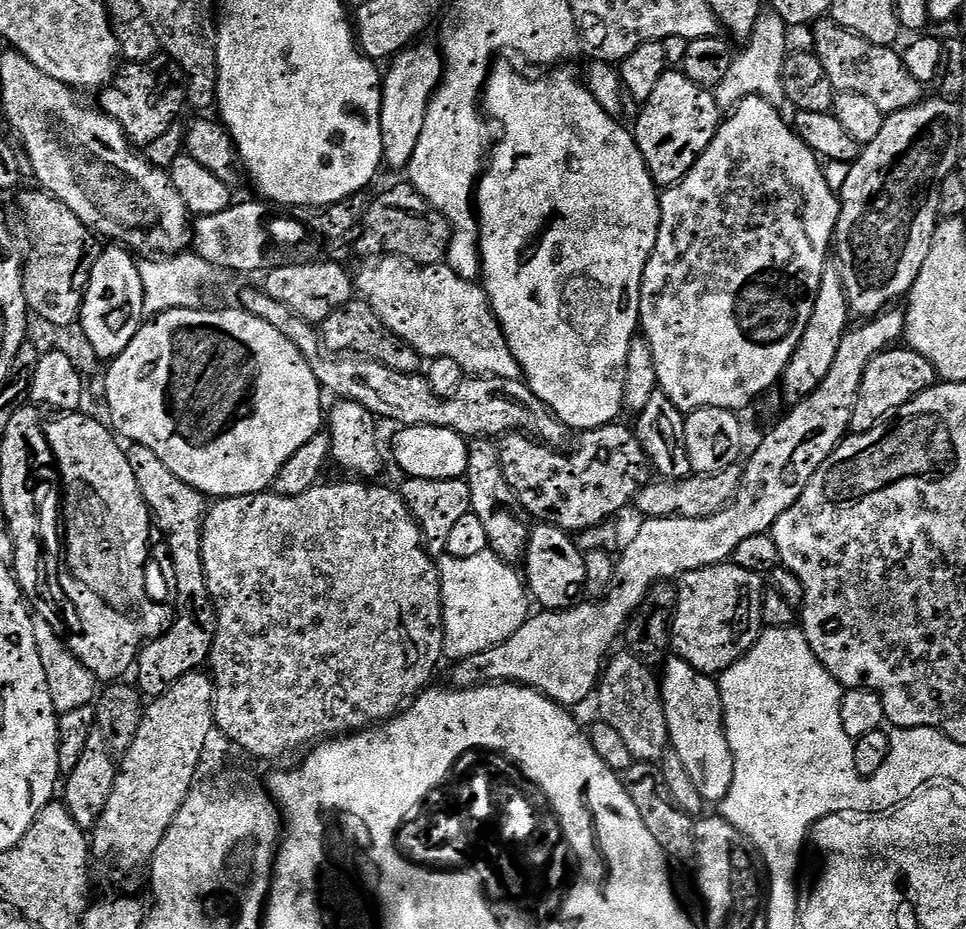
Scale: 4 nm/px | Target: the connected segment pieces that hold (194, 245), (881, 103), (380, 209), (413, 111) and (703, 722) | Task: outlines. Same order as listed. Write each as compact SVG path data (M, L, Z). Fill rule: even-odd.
M263 201L233 203L216 215L197 217L190 230L190 246L196 256L202 258L218 270L234 270L236 272L266 272L270 268L278 268L284 263L306 265L314 259L314 246L310 242L290 247L284 253L268 246L266 218L271 207Z
M830 18L815 21L812 30L813 45L811 44L811 47L816 57L822 62L822 67L826 70L826 75L830 77L830 82L837 93L862 94L862 98L870 98L870 102L874 102L874 106L878 106L878 110L882 110L885 114L901 112L925 99L925 85L920 84L918 78L910 74L910 70L906 70L903 55L899 51L895 52L897 50L895 47L870 42L867 36L859 36L857 32L852 32L849 28L838 26L838 22Z
M407 182L388 188L377 200L373 199L364 211L364 218L358 228L360 248L365 257L403 256L417 265L441 263L448 255L450 230L452 227L418 194L418 190Z
M416 42L393 56L382 76L382 106L380 129L382 150L387 167L407 169L418 137L422 134L422 122L426 122L426 110L440 79L444 76L444 58L439 47L425 42Z
M679 658L669 659L663 665L659 682L671 751L682 758L682 766L686 766L705 805L719 805L726 794L730 794L730 786L734 782L734 758L724 733L720 685L713 677L694 670L690 662Z

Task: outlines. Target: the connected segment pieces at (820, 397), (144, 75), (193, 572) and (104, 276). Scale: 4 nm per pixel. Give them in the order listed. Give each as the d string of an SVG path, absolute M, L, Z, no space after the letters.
M885 310L880 313L879 316L873 316L865 319L864 324L861 328L853 327L847 334L842 338L842 346L838 346L838 355L834 358L834 363L830 365L830 374L826 374L826 378L822 378L822 386L818 386L818 390L814 390L814 394L810 394L802 402L791 405L790 411L792 412L789 416L784 416L768 433L764 436L764 441L756 448L756 453L749 458L748 464L743 465L744 473L742 474L742 482L738 486L738 494L726 505L725 508L718 514L714 514L710 518L678 518L677 516L671 516L670 518L658 518L657 520L648 518L643 521L644 525L636 532L636 537L629 542L624 548L624 553L618 556L616 560L616 569L614 570L614 578L610 582L607 592L604 593L603 597L597 599L596 604L587 604L587 602L581 602L573 604L570 608L561 608L559 610L540 610L536 613L529 615L528 619L524 621L521 628L513 634L510 638L506 638L506 642L502 642L498 646L494 646L490 650L485 652L479 652L473 656L467 656L465 660L453 663L452 667L452 681L450 681L452 688L481 688L484 684L523 684L525 688L535 688L537 692L541 692L544 696L550 697L554 703L559 704L569 710L575 709L575 704L580 704L584 699L591 697L595 693L602 675L602 669L606 664L606 657L613 651L612 643L615 640L621 639L622 633L628 626L628 621L631 620L632 615L636 612L636 607L646 598L646 594L652 589L655 584L661 582L672 582L677 578L684 575L684 573L690 570L698 570L699 568L705 568L706 566L714 566L715 564L722 564L732 560L734 550L738 550L740 543L746 538L754 538L754 534L762 534L763 532L771 532L774 522L778 522L778 518L782 518L782 514L786 514L786 510L790 510L790 506L794 506L794 502L798 502L798 498L802 494L802 490L806 490L806 486L810 482L810 478L814 478L814 474L818 470L818 466L822 466L822 462L826 462L826 458L830 458L830 454L839 446L840 441L845 439L849 435L852 426L852 415L854 414L854 406L856 405L856 399L858 398L858 390L860 389L860 383L862 382L862 374L866 370L866 366L870 362L870 358L877 356L879 352L886 352L889 348L893 347L904 335L904 313L903 311L897 310Z
M157 58L149 64L125 63L99 96L99 107L118 121L133 145L147 146L154 138L166 134L166 130L177 123L179 116L176 115L186 108L184 73L167 58Z
M132 444L127 449L128 461L138 478L138 486L152 513L155 527L164 531L168 539L168 552L172 555L172 572L176 575L176 596L180 599L180 612L175 613L170 630L157 640L140 649L140 659L134 665L135 683L145 697L155 698L166 694L178 678L203 669L209 663L212 647L218 634L216 603L206 582L206 570L202 558L202 536L206 515L206 497L197 492L182 478L178 478L150 450L150 446Z
M108 246L96 257L92 277L84 295L78 328L84 331L88 344L100 356L114 358L130 346L134 334L144 323L144 287L140 277L140 265L133 253L123 246Z

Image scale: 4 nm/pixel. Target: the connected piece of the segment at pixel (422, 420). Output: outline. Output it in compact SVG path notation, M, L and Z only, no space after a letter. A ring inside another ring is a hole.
M259 287L246 289L241 294L238 304L243 311L270 322L270 326L274 326L274 330L278 330L278 334L286 334L286 338L290 338L290 342L294 342L294 346L298 346L298 350L308 359L309 366L314 370L314 378L320 383L321 389L325 393L333 392L333 397L358 402L358 406L366 406L366 410L370 410L372 415L381 421L393 420L396 426L405 428L413 428L423 424L449 428L465 438L499 438L508 435L510 432L523 432L524 435L532 437L533 440L541 441L547 444L549 448L557 450L565 447L564 443L570 436L568 427L528 389L528 385L523 379L511 380L510 378L494 378L493 376L465 378L460 381L459 388L451 396L442 397L432 389L430 382L423 375L390 370L376 360L368 359L367 356L326 354L322 347L322 337L317 325L302 319L298 314L294 314L294 310L290 310L290 306L282 306L282 302L276 302L274 298L270 298L270 294L266 294Z

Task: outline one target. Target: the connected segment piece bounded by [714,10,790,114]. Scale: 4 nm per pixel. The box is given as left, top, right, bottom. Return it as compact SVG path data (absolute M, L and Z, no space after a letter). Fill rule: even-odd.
M771 10L760 13L758 22L754 26L752 36L743 45L744 48L735 53L730 71L726 73L726 78L714 89L716 103L721 109L731 110L737 104L743 102L747 96L760 96L784 114L789 111L788 99L784 97L784 87L782 86L782 66L784 59L790 54L788 48L789 25L785 24L783 18Z

